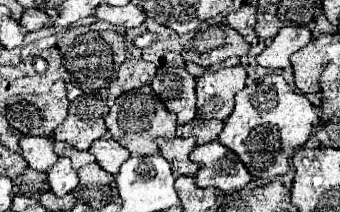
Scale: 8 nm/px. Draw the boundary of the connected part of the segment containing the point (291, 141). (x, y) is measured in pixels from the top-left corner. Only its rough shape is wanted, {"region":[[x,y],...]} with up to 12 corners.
{"region":[[271,73],[235,95],[219,141],[253,177],[289,173],[317,109]]}

